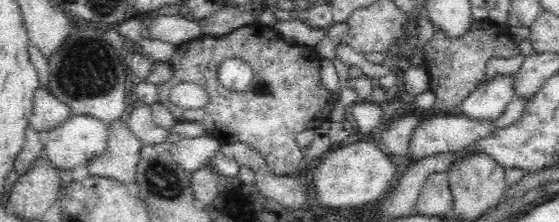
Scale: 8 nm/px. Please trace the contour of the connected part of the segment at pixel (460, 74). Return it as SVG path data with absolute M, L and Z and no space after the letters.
M472 19L470 29L460 37L450 37L436 29L432 39L426 43L423 66L430 76L430 91L435 93L434 109L453 112L483 81L486 63L492 57L508 59L518 55L520 48L512 42L507 28L486 19Z

